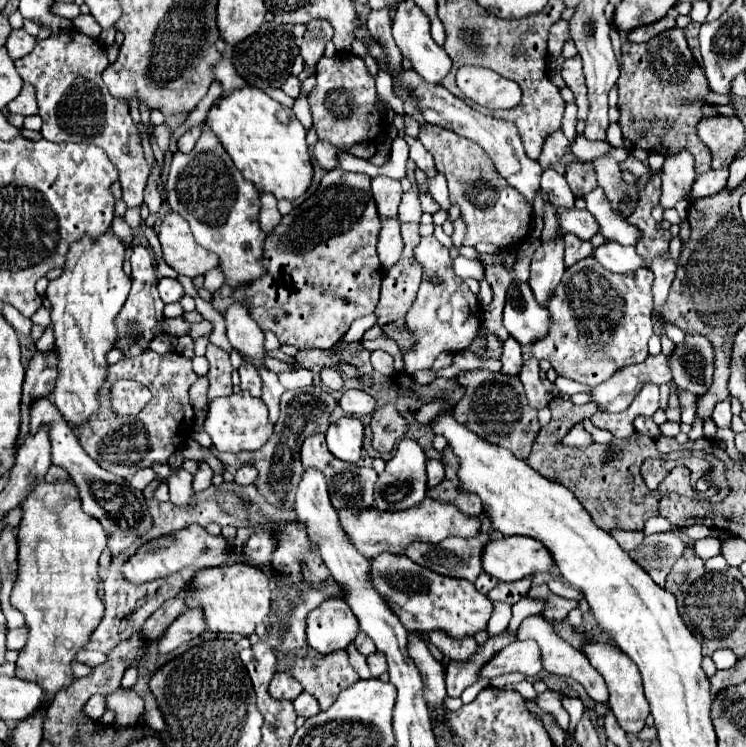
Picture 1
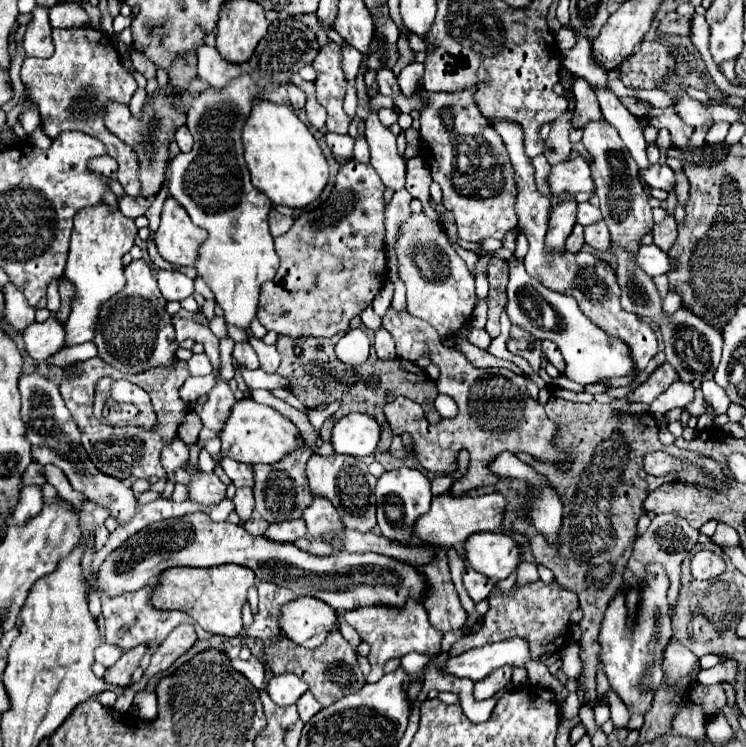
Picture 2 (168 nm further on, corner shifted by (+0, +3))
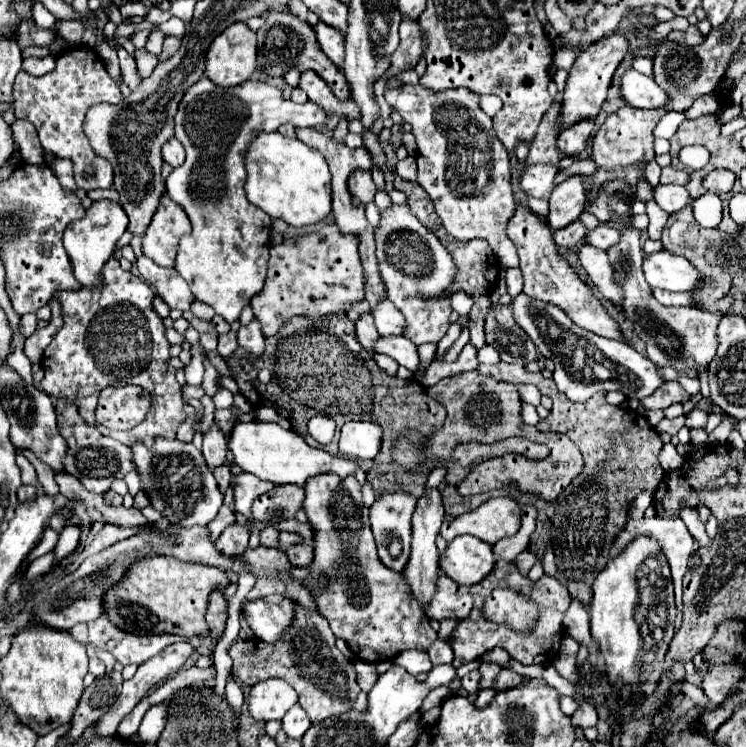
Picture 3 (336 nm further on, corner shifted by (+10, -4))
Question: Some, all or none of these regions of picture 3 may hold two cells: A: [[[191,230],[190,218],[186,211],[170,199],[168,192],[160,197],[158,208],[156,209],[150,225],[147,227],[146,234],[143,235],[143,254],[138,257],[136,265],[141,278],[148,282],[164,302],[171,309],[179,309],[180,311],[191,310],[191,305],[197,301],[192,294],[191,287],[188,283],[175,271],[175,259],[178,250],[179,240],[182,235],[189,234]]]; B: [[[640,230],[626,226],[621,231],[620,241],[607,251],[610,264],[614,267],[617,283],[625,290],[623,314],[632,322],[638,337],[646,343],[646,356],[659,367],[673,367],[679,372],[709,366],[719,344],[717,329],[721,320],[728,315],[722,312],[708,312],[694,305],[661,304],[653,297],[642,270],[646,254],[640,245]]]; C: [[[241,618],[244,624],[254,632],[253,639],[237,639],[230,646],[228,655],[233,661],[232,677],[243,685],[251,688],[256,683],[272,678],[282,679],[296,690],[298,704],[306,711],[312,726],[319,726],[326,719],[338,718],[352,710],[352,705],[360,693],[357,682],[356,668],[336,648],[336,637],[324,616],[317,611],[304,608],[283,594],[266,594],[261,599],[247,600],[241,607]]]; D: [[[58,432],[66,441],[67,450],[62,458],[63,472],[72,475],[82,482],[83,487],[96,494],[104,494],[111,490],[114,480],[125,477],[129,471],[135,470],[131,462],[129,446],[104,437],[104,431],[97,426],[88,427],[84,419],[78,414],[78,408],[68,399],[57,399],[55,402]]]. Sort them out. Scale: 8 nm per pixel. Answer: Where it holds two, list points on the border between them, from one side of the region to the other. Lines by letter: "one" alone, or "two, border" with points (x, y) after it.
A: two, border (142, 254), (145, 254), (157, 264), (174, 268)
B: one
C: two, border (294, 602), (291, 621), (273, 642), (266, 642), (261, 638), (255, 637)
D: one

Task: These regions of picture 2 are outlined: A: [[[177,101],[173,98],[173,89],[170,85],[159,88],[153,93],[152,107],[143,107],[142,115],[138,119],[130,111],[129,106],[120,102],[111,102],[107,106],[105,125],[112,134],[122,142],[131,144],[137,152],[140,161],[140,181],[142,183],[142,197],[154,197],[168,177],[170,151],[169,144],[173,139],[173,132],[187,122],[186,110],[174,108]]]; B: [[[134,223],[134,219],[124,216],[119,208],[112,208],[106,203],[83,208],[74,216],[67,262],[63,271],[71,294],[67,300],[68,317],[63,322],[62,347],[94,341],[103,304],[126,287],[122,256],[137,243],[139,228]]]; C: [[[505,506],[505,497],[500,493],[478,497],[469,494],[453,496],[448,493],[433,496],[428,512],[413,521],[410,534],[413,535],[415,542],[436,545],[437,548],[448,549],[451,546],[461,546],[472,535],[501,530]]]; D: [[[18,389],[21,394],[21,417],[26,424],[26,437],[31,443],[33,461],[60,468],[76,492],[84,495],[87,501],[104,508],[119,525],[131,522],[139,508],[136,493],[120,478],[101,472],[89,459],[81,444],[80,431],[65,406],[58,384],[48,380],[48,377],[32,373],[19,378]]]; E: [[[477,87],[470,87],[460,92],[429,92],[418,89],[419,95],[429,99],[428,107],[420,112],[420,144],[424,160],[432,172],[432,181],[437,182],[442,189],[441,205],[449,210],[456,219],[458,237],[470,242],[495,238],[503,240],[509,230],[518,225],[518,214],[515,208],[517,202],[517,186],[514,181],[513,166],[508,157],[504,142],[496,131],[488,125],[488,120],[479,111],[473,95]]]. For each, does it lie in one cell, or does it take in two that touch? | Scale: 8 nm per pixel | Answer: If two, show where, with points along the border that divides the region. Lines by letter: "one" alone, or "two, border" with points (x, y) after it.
A: one
B: one
C: one
D: one
E: one

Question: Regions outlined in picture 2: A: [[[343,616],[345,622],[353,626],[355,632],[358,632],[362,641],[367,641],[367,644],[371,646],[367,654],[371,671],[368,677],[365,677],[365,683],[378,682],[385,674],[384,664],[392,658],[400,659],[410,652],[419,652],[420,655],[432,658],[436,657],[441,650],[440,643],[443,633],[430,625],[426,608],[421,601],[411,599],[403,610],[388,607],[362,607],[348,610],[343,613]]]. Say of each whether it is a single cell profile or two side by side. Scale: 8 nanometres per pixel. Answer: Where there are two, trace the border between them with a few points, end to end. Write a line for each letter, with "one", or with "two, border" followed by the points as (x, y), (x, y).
A: one

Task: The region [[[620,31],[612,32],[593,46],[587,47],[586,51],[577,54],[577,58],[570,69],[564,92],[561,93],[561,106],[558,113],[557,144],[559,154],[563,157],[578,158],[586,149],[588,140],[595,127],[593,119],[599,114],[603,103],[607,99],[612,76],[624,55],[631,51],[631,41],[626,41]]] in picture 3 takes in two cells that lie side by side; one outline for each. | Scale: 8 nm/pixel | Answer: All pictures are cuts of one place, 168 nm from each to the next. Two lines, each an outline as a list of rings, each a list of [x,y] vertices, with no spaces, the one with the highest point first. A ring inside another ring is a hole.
[[[620,31],[612,32],[593,46],[587,47],[586,51],[577,54],[577,58],[570,69],[564,92],[561,93],[561,106],[558,113],[558,130],[565,131],[576,123],[593,120],[599,114],[603,103],[607,99],[612,76],[624,55],[631,51],[631,41],[626,41]]]
[[[585,120],[585,122],[576,123],[565,131],[559,132],[556,147],[558,147],[561,158],[573,157],[577,159],[580,153],[586,149],[594,127],[593,120]]]

